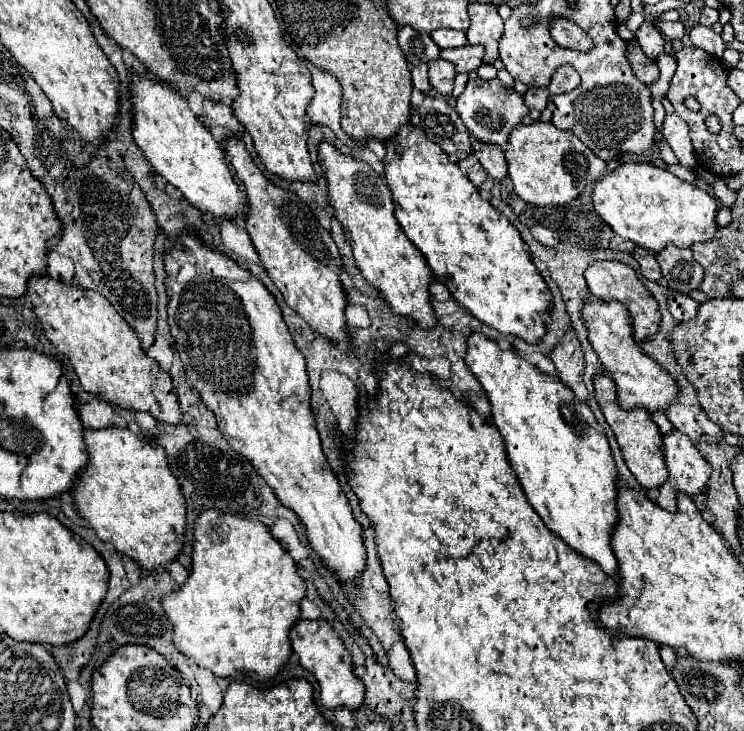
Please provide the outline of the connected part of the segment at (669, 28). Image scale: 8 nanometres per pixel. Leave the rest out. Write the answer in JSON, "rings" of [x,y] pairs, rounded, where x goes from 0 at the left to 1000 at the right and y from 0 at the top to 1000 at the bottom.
{"rings":[[[888,29],[886,31],[886,42],[891,42],[899,53],[915,53],[921,48],[921,34],[915,29],[907,29],[907,31],[899,31],[899,29]]]}

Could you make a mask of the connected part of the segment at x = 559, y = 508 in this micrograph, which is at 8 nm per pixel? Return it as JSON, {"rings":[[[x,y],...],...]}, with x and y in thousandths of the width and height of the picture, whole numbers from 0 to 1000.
{"rings":[[[649,456],[630,458],[625,497],[655,535],[663,581],[676,595],[687,642],[695,650],[714,694],[724,702],[730,715],[746,732],[751,732],[767,751],[805,770],[816,787],[827,787],[829,765],[821,754],[819,732],[829,715],[829,696],[827,696],[829,642],[810,584],[800,579],[800,570],[789,557],[789,551],[778,549],[773,538],[754,521],[743,518],[735,510],[727,510],[695,480],[671,477],[671,472],[663,464],[655,464]]]}

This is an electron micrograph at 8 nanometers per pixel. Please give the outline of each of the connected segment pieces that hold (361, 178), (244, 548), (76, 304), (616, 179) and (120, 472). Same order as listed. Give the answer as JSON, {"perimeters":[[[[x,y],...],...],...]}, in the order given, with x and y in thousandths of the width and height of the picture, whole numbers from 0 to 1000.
{"perimeters":[[[[431,193],[429,223],[440,245],[442,278],[450,286],[466,330],[472,332],[477,360],[493,387],[499,387],[520,409],[534,431],[555,434],[569,450],[585,445],[585,428],[577,409],[579,368],[569,346],[547,327],[528,294],[528,272],[517,245],[504,237],[491,220],[458,212],[450,198]]],[[[278,696],[262,713],[259,767],[249,803],[219,819],[219,833],[235,858],[235,885],[267,912],[281,915],[292,926],[310,926],[316,918],[337,918],[356,929],[370,926],[391,899],[388,863],[405,844],[405,819],[410,817],[410,795],[399,784],[399,770],[364,732],[351,713],[335,713],[321,705]]],[[[55,376],[39,384],[36,409],[47,417],[63,464],[98,497],[114,535],[165,560],[203,565],[211,576],[243,579],[243,560],[230,513],[208,491],[198,488],[181,453],[141,406]]],[[[840,223],[829,228],[819,239],[808,242],[794,272],[805,297],[832,324],[878,346],[886,346],[897,332],[929,338],[937,330],[953,330],[964,316],[964,275],[934,250],[918,248],[902,234],[875,223]]],[[[114,587],[120,636],[98,669],[101,691],[136,740],[149,743],[187,776],[208,781],[241,762],[249,746],[251,685],[227,642],[224,620],[206,603],[192,603],[173,587]]]]}

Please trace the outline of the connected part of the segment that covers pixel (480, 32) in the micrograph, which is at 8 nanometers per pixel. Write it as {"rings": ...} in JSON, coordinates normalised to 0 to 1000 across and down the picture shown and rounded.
{"rings":[[[633,4],[630,7],[633,34],[628,40],[628,56],[633,62],[649,62],[652,78],[649,86],[663,86],[671,78],[671,53],[676,48],[676,26],[668,18],[665,7]]]}

